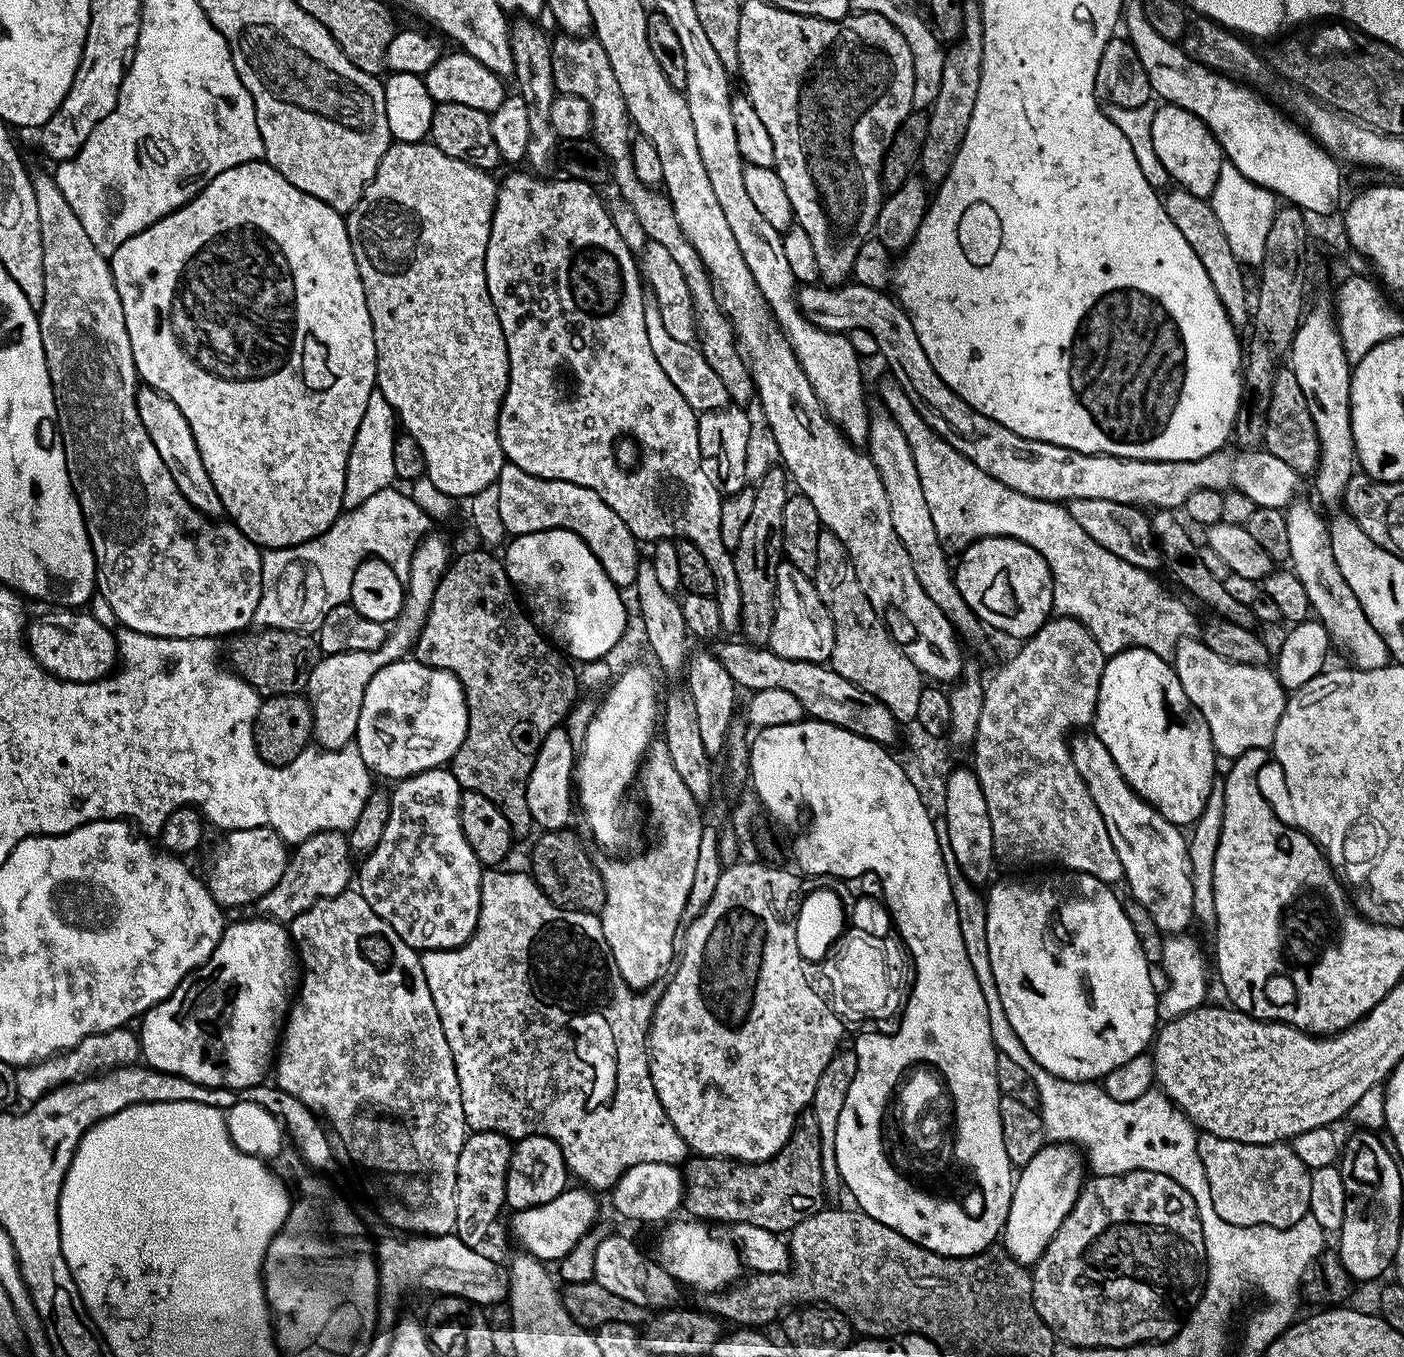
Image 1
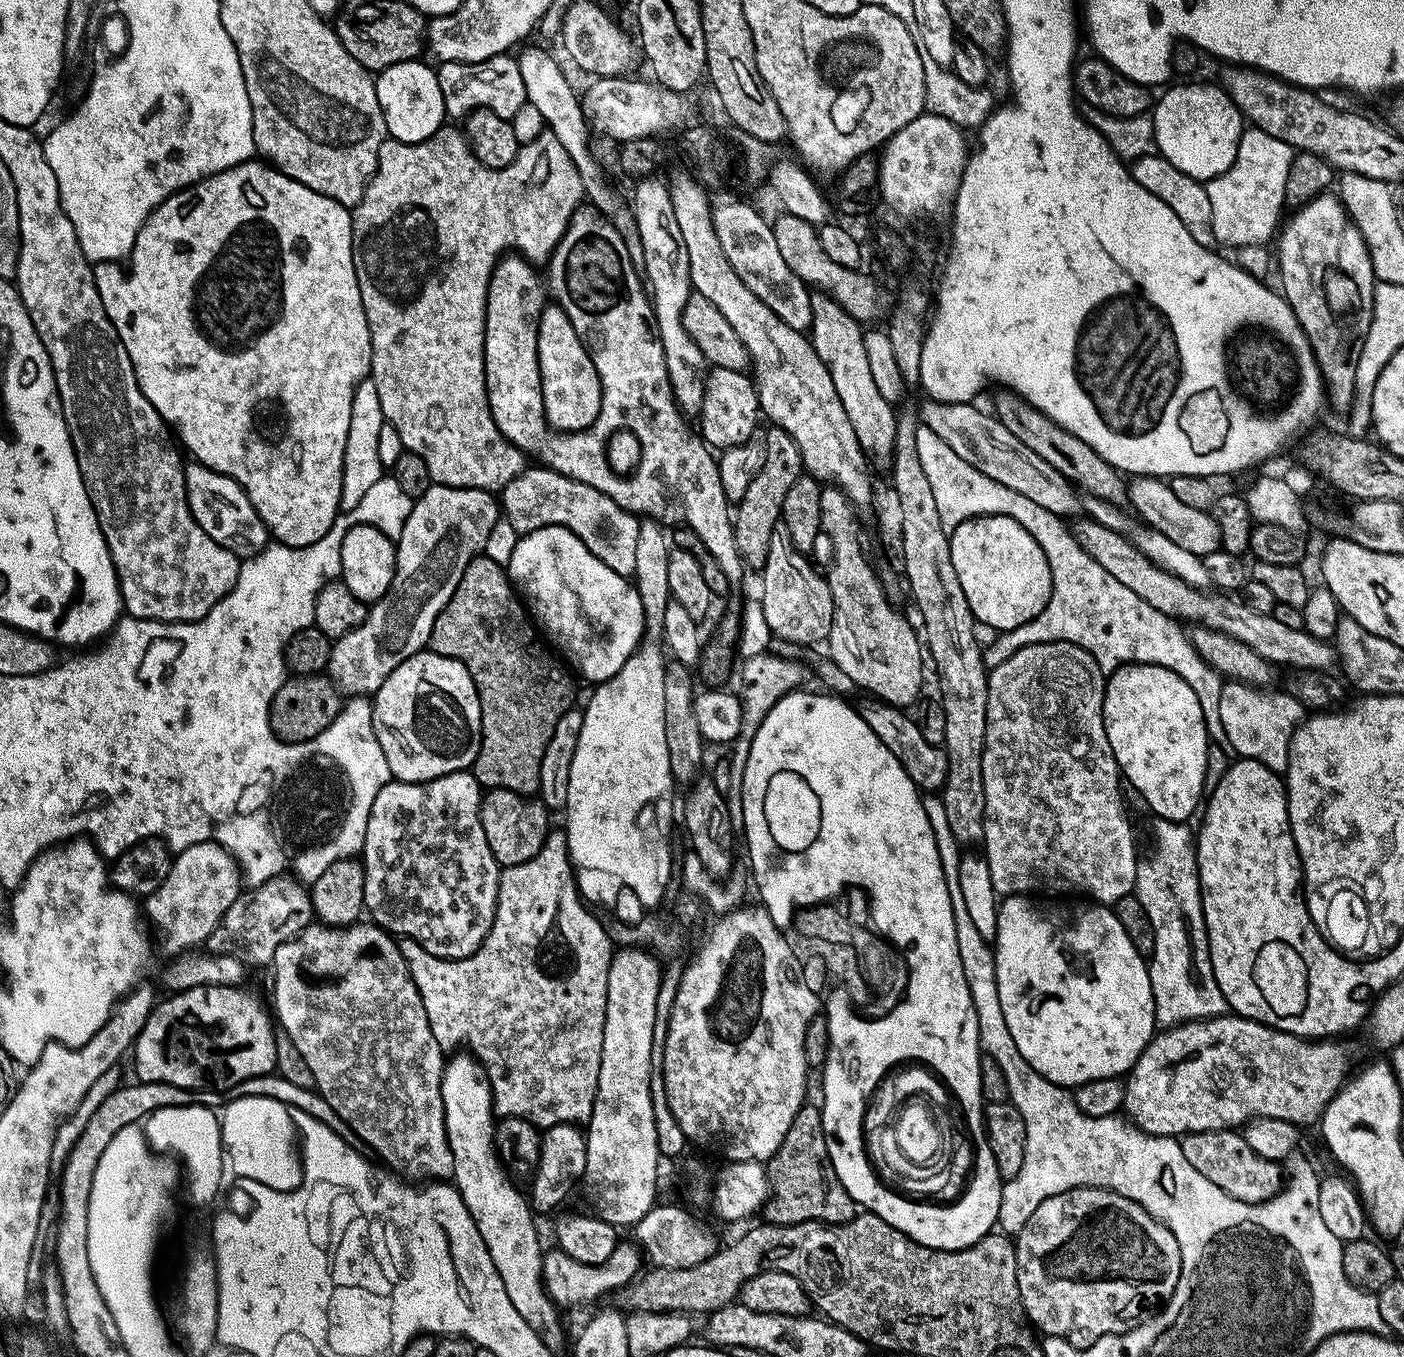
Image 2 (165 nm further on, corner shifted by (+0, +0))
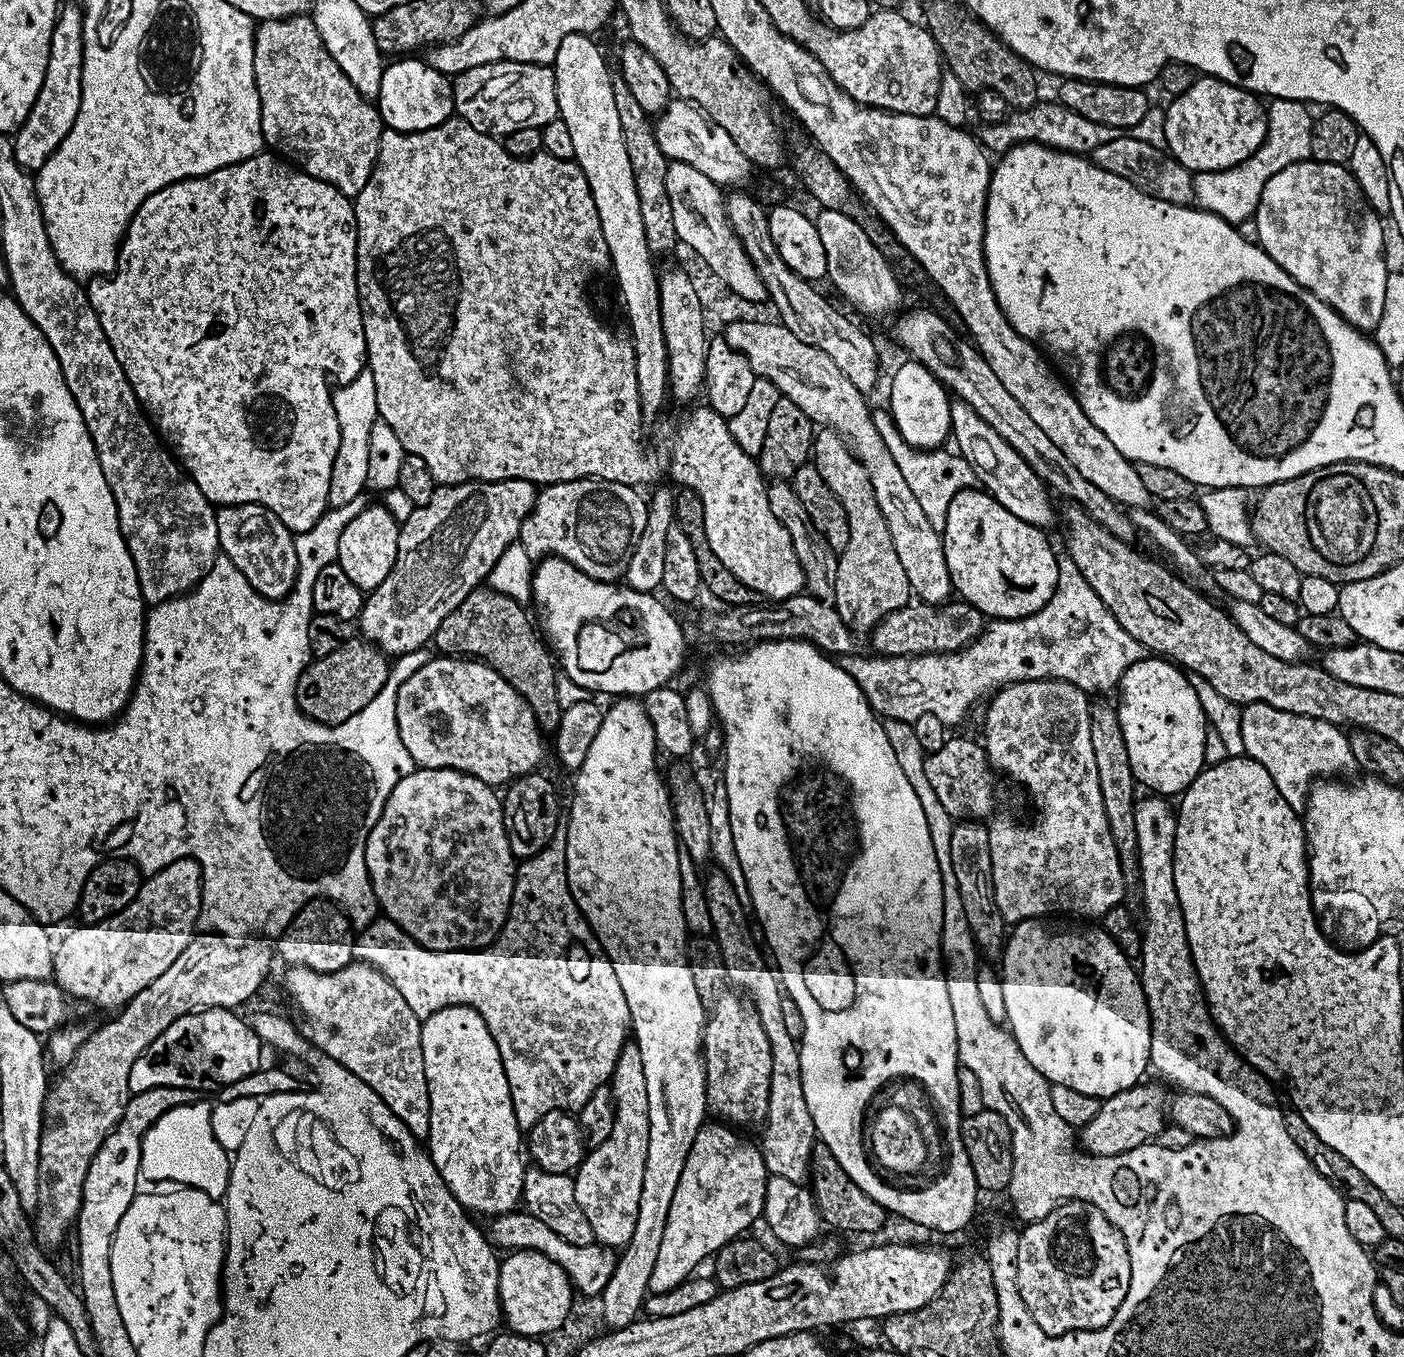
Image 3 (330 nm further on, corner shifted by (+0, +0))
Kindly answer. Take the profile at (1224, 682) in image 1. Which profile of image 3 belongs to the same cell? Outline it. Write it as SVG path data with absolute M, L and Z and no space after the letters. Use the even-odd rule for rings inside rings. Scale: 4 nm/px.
M1265 704L1243 705L1240 717L1244 755L1266 766L1266 774L1270 774L1270 778L1274 778L1274 786L1278 786L1278 794L1282 794L1282 798L1286 798L1286 802L1290 802L1294 809L1300 810L1307 805L1308 791L1321 778L1336 778L1344 774L1340 772L1353 771L1356 768L1356 759L1350 750L1348 737L1337 725L1318 718L1306 718L1302 714L1290 714L1286 710L1278 710Z

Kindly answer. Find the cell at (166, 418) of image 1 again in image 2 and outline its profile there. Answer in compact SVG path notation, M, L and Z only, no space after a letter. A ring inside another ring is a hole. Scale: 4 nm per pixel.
M188 462L184 465L184 485L194 522L198 522L198 526L202 526L202 530L206 530L206 534L218 542L218 546L238 557L247 558L258 555L270 543L268 527L262 522L258 510L254 510L243 486L234 482L234 478L218 474L205 464Z

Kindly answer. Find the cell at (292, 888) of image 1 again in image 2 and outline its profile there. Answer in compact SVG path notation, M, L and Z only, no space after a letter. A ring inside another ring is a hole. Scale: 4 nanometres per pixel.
M288 874L276 876L240 894L223 916L223 922L211 932L206 948L211 955L236 956L250 968L267 967L278 946L309 927L313 918L312 898L303 883Z

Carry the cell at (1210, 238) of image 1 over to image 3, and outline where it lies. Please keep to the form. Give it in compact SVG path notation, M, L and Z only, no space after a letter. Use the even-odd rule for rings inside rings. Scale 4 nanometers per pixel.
M1117 134L1114 138L1110 138L1110 142L1102 142L1102 146L1095 148L1090 153L1090 159L1102 170L1110 170L1110 174L1118 174L1118 178L1126 178L1146 194L1175 204L1193 203L1194 173L1179 164L1164 148L1150 146L1150 142L1142 142L1131 134Z

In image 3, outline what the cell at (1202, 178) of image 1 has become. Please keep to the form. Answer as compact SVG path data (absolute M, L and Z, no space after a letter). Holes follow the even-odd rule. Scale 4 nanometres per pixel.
M1201 75L1181 96L1171 97L1170 103L1164 108L1164 129L1166 130L1166 148L1173 158L1182 166L1186 166L1192 173L1221 172L1227 168L1238 166L1266 138L1268 129L1268 114L1261 97L1255 92L1247 92L1236 84L1225 80L1218 80L1213 76Z

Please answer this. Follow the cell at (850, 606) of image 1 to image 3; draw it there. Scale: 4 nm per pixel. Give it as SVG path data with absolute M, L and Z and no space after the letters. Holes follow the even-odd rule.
M821 427L812 441L810 460L815 464L818 474L822 474L826 486L834 490L835 497L842 504L842 510L846 512L846 522L850 524L850 540L846 542L846 550L838 553L840 561L834 606L842 622L846 622L853 633L871 633L881 620L909 604L912 587L910 582L906 582L906 570L902 570L902 562L894 550L890 529L886 527L886 518L882 518L882 510L878 510L878 498L874 498L874 486L870 486L870 474L866 474L866 466L862 466L862 462L858 462L856 455L848 449L848 443L831 428Z

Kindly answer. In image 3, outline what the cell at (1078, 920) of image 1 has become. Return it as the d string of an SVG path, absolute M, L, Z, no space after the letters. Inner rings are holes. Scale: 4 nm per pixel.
M1037 918L1035 920L1023 920L1021 924L1015 925L1007 933L1006 943L1004 946L1004 954L1002 957L1002 965L999 969L1000 981L1002 982L1002 995L1006 1002L1006 1018L1008 1019L1007 1027L1012 1033L1012 1037L1018 1042L1018 1046L1022 1050L1022 1054L1026 1054L1026 1062L1030 1062L1030 1066L1034 1066L1034 1070L1038 1070L1038 1074L1042 1074L1048 1079L1049 1084L1057 1084L1058 1086L1070 1086L1070 1090L1079 1090L1081 1094L1090 1094L1091 1096L1099 1096L1101 1098L1107 1098L1118 1094L1122 1090L1130 1090L1136 1087L1137 1084L1141 1083L1145 1079L1144 1071L1149 1071L1150 1061L1152 1055L1150 1054L1150 1038L1152 1037L1152 1017L1148 1014L1148 1003L1144 997L1144 988L1140 984L1140 978L1137 969L1134 967L1133 961L1128 959L1126 954L1122 954L1120 947L1104 933L1103 927L1096 926L1096 928L1067 928L1064 924L1052 924L1056 922L1049 922L1044 918Z

